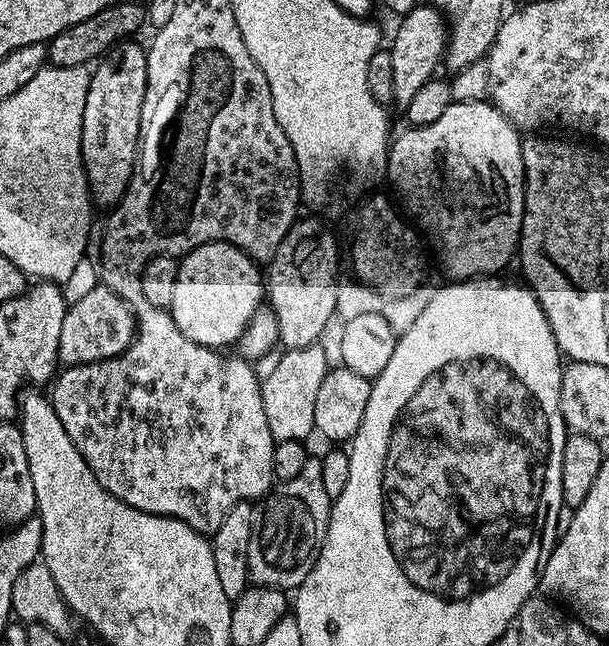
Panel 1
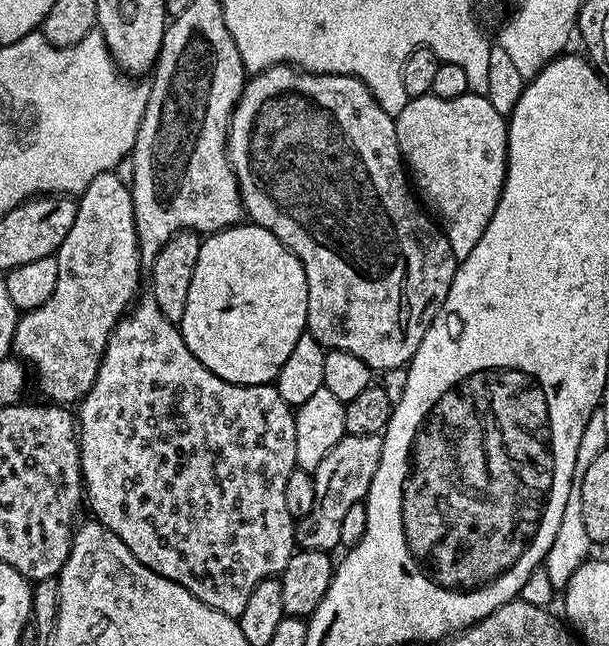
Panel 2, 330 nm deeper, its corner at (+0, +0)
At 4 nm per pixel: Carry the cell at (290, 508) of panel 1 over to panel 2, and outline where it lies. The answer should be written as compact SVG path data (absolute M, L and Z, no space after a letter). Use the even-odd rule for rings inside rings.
M345 434L330 450L315 471L314 506L310 514L299 517L296 524L296 543L306 550L322 550L331 553L332 548L341 547L342 517L350 506L361 503L370 490L370 482L374 482L374 470L378 470L382 458L383 435L350 436Z

